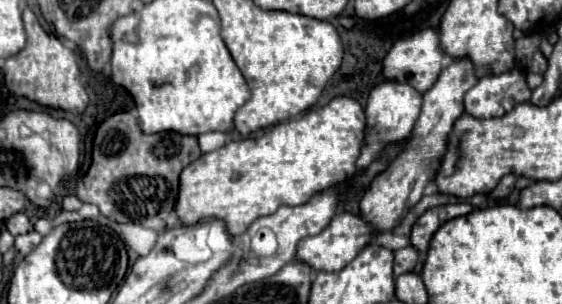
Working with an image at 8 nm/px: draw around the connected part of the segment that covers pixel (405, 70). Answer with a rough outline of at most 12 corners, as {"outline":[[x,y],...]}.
{"outline":[[428,27],[392,45],[384,77],[424,93],[446,53]]}

